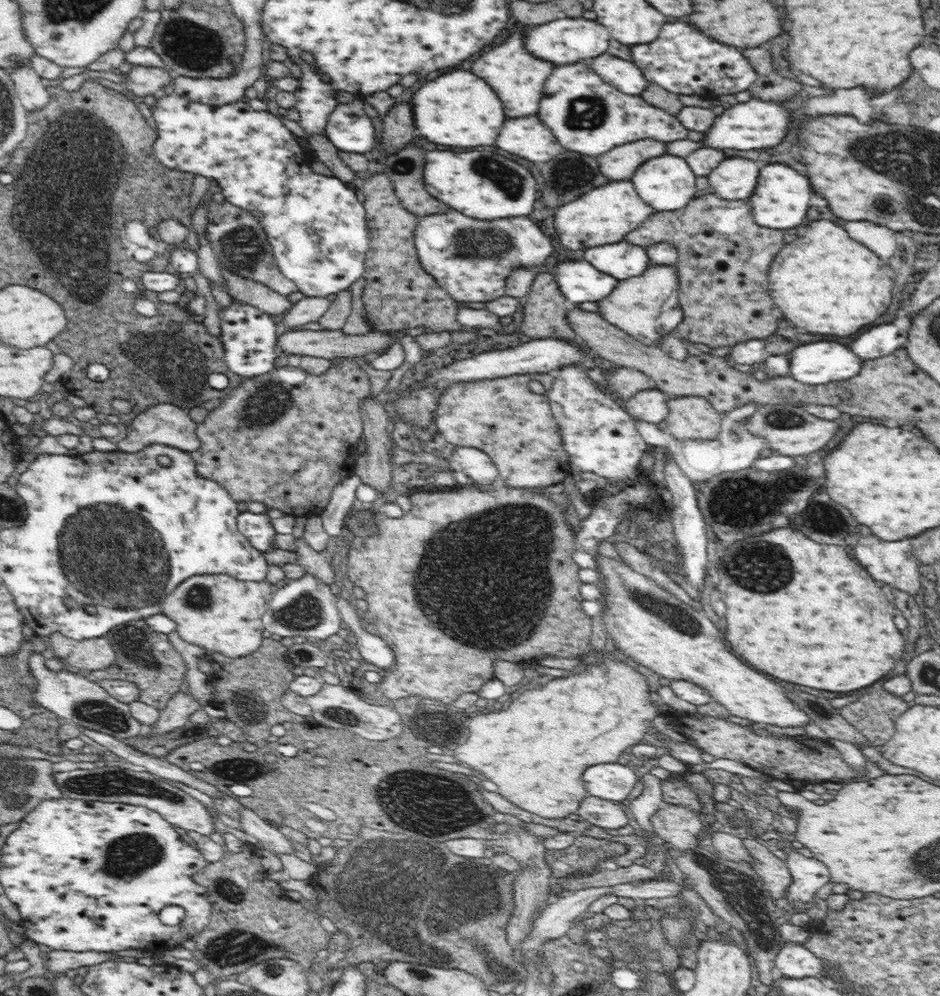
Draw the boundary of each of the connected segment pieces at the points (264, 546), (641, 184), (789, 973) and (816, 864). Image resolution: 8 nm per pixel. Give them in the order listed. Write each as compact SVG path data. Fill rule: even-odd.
M244 511L237 516L237 528L248 539L252 547L260 552L274 551L274 537L277 534L270 523L270 517L266 513L252 513Z
M668 153L641 164L632 178L632 184L640 198L657 212L676 211L684 209L696 196L696 178L694 171L690 170L690 165L683 157Z
M790 942L780 948L775 963L782 976L794 979L820 976L823 970L820 958L809 952L803 944Z
M790 840L779 847L786 853L785 863L791 873L793 884L789 887L786 900L794 907L793 901L810 903L817 892L831 883L830 871L820 860L804 857L790 846Z

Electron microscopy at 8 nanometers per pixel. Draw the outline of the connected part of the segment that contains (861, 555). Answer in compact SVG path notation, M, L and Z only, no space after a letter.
M862 536L854 548L854 556L858 558L872 579L884 585L892 585L894 589L915 595L920 589L920 563L913 555L913 548L909 539L887 542L876 536Z

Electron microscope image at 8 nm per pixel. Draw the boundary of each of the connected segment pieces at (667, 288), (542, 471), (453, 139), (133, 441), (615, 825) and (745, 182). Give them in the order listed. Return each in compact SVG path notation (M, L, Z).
M650 264L640 276L618 281L616 288L598 304L598 314L646 345L659 347L659 340L683 319L679 305L680 281L675 265Z
M532 373L452 383L438 399L433 431L450 444L483 450L500 473L499 484L538 489L562 483L571 471L547 396L553 382L552 373Z
M452 70L432 82L426 82L412 98L414 120L422 136L434 144L472 148L492 146L506 120L504 106L496 92L478 76L466 70Z
M158 404L142 411L136 418L133 418L129 426L126 439L118 442L118 451L140 452L151 445L164 445L184 452L192 453L200 448L201 443L198 439L195 424L188 412L172 404Z
M590 795L583 798L576 813L590 824L600 828L618 829L628 824L628 818L622 810L622 803L605 801Z
M738 156L727 157L710 174L709 186L724 200L746 200L754 194L758 184L758 164Z

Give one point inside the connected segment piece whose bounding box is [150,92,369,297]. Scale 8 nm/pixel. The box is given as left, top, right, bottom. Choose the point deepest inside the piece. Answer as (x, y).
(317, 228)

